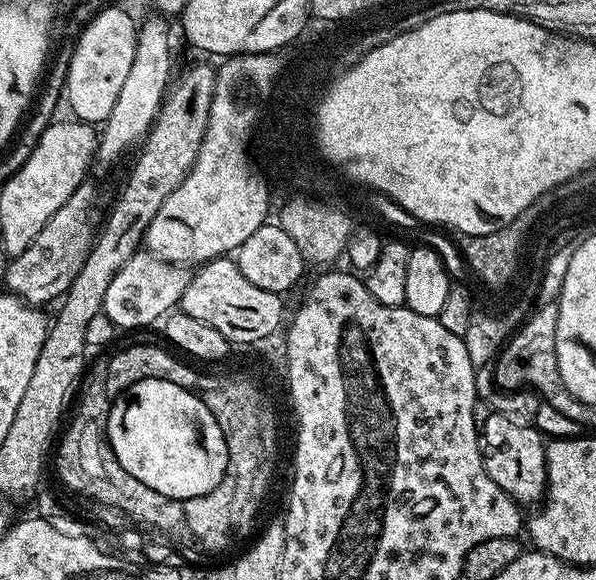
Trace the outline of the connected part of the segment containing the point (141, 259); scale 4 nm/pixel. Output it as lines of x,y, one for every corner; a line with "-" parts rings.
140,249
138,254
126,262
125,268
121,268
117,276
113,276
113,281
105,292
103,313
109,316
109,320
113,320
113,324
120,331
151,326
155,321
158,323
166,319
182,303
191,276
192,271
186,265
166,262
150,250

